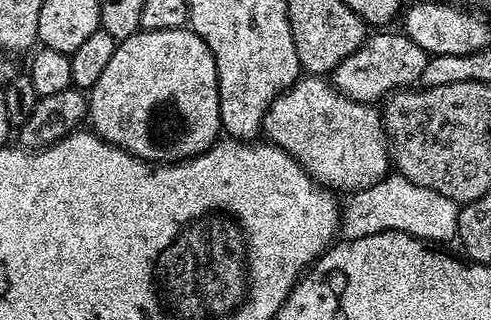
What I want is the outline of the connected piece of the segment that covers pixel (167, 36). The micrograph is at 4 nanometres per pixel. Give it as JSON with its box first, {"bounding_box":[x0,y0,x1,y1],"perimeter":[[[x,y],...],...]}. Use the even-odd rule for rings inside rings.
{"bounding_box":[88,28,222,165],"perimeter":[[[189,28],[147,29],[118,42],[108,68],[88,90],[88,121],[99,137],[142,161],[172,165],[198,157],[219,140],[222,127],[216,63],[208,47]]]}

